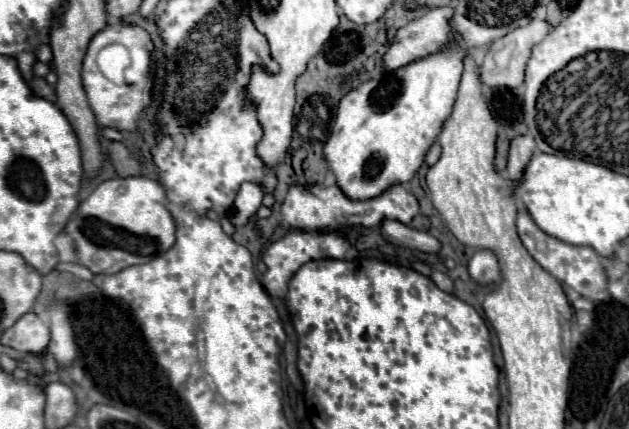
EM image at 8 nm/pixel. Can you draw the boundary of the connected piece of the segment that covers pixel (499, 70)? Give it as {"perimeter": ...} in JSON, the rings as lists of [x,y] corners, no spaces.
{"perimeter":[[[532,19],[528,25],[494,41],[480,67],[482,81],[508,89],[520,87],[524,83],[524,63],[528,61],[530,47],[544,39],[550,29],[546,19]]]}

